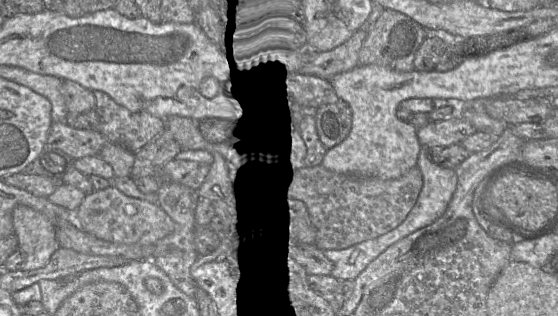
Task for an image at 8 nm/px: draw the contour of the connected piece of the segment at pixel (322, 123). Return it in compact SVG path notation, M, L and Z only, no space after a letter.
M338 101L319 107L313 112L317 133L320 141L331 149L348 136L352 124L352 112L349 106Z

